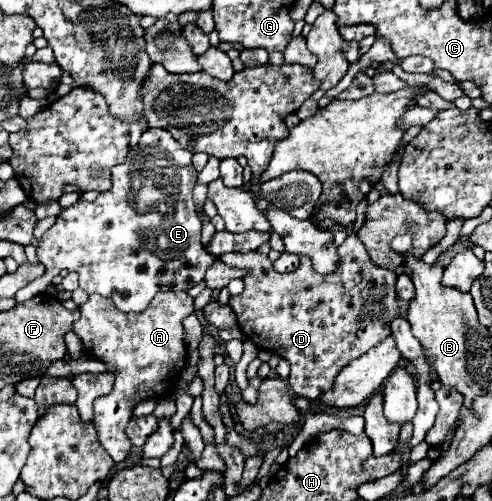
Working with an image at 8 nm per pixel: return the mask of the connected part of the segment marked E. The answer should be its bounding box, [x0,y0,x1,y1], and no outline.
[16,129,214,313]

